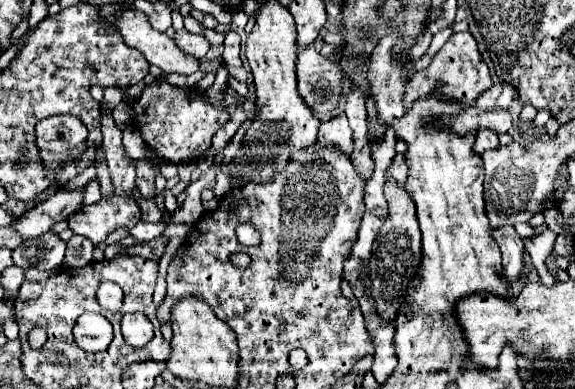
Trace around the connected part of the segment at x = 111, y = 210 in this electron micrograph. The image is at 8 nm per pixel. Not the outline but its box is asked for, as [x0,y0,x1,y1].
[69,194,141,246]

